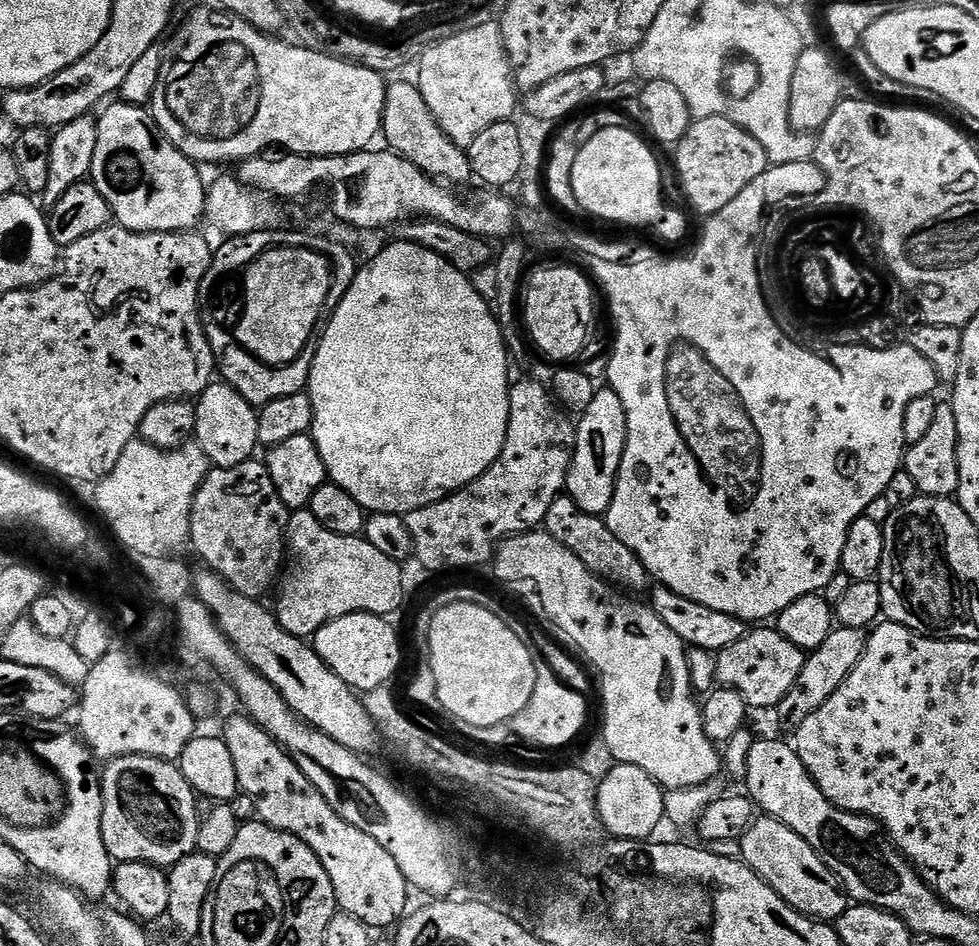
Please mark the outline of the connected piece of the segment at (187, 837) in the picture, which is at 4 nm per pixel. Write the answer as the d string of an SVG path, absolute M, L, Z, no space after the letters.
M119 756L116 760L107 761L105 768L108 769L103 769L100 785L104 799L102 842L106 842L106 850L112 855L113 861L122 864L146 862L168 870L196 851L196 839L202 819L201 813L196 813L198 797L173 761L159 760L153 756Z

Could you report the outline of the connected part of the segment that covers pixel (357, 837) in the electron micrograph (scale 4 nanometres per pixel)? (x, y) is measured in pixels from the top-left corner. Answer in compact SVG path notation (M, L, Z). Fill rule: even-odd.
M239 715L232 716L225 722L222 739L226 742L226 750L230 750L230 758L234 758L234 770L238 774L240 792L252 799L252 804L260 815L257 817L271 828L294 834L302 842L306 842L310 850L314 850L318 862L322 862L326 874L330 874L339 911L358 918L358 922L362 922L370 930L388 927L391 929L399 925L409 911L410 885L402 870L398 870L398 862L394 862L394 858L390 858L390 854L386 854L386 850L382 850L382 846L378 846L378 842L374 842L370 834L362 834L358 826L350 826L350 822L346 822L335 812L330 802L326 802L326 798L318 794L314 782L310 782L310 778L306 778L302 770L298 770L292 757L277 744L274 737L266 734L266 730L259 728L248 715Z

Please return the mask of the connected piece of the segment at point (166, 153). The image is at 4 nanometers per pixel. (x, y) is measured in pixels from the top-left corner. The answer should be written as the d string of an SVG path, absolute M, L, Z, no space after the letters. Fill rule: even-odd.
M123 102L112 103L99 113L96 121L98 147L94 150L90 183L112 207L115 223L131 232L193 231L197 227L196 223L200 219L203 221L206 216L204 210L206 180L200 177L201 169L160 133L160 127L147 107Z

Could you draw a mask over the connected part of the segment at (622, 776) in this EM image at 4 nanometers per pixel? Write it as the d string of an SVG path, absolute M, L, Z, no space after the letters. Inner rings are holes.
M613 763L610 774L596 786L594 797L594 812L600 816L600 824L616 840L631 840L644 842L656 832L656 827L665 823L664 797L665 789L657 784L646 770L638 770L638 766Z

